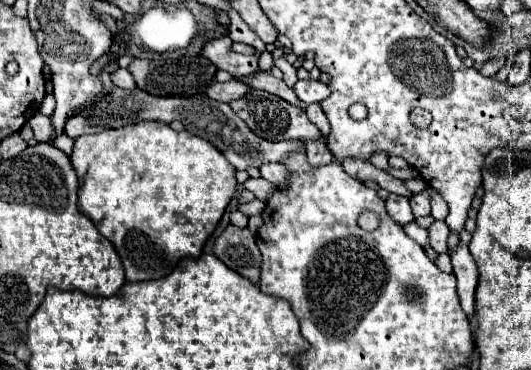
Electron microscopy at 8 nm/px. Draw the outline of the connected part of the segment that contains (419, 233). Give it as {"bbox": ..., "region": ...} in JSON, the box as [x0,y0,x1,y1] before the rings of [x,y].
{"bbox":[405,222,429,248],"region":[[[409,222],[409,224],[405,226],[405,232],[407,232],[415,242],[419,242],[423,248],[425,248],[425,246],[429,246],[427,230],[425,230],[425,228],[421,228],[417,222]]]}

